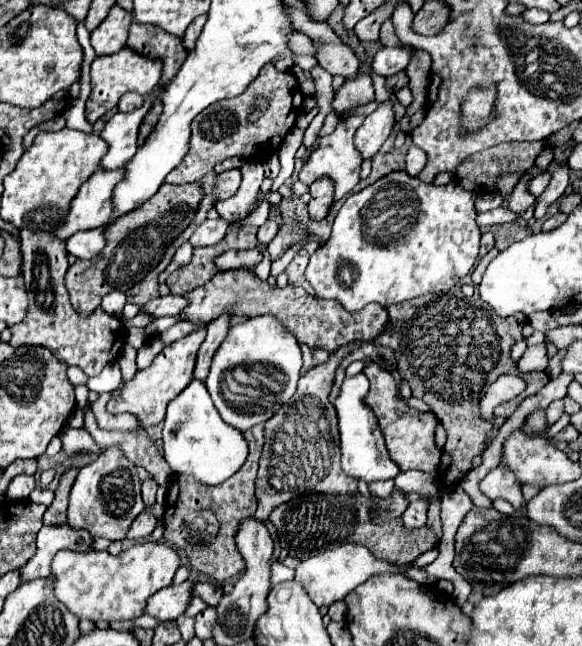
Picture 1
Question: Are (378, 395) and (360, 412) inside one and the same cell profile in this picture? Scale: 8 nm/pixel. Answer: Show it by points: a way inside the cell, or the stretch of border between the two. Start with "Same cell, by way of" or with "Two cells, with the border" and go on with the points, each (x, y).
Two cells, with the border (363, 372), (370, 382), (366, 401), (376, 414), (376, 424)

